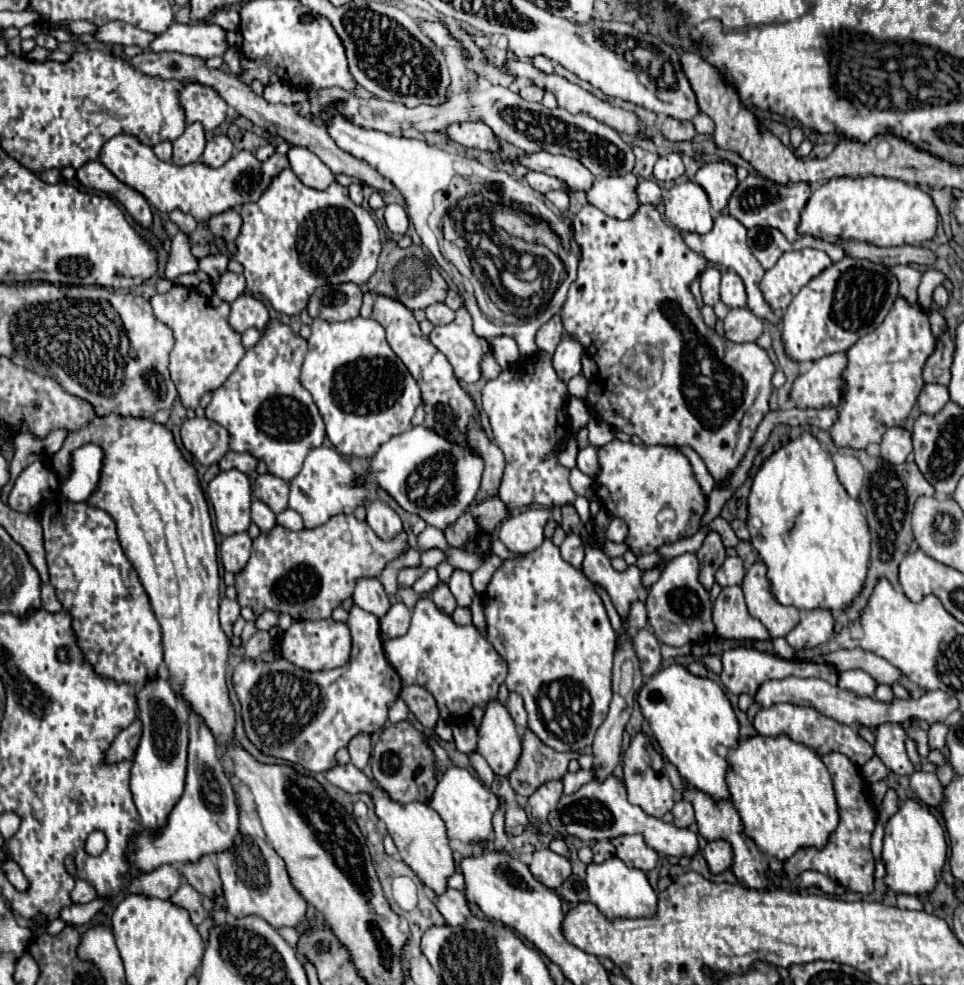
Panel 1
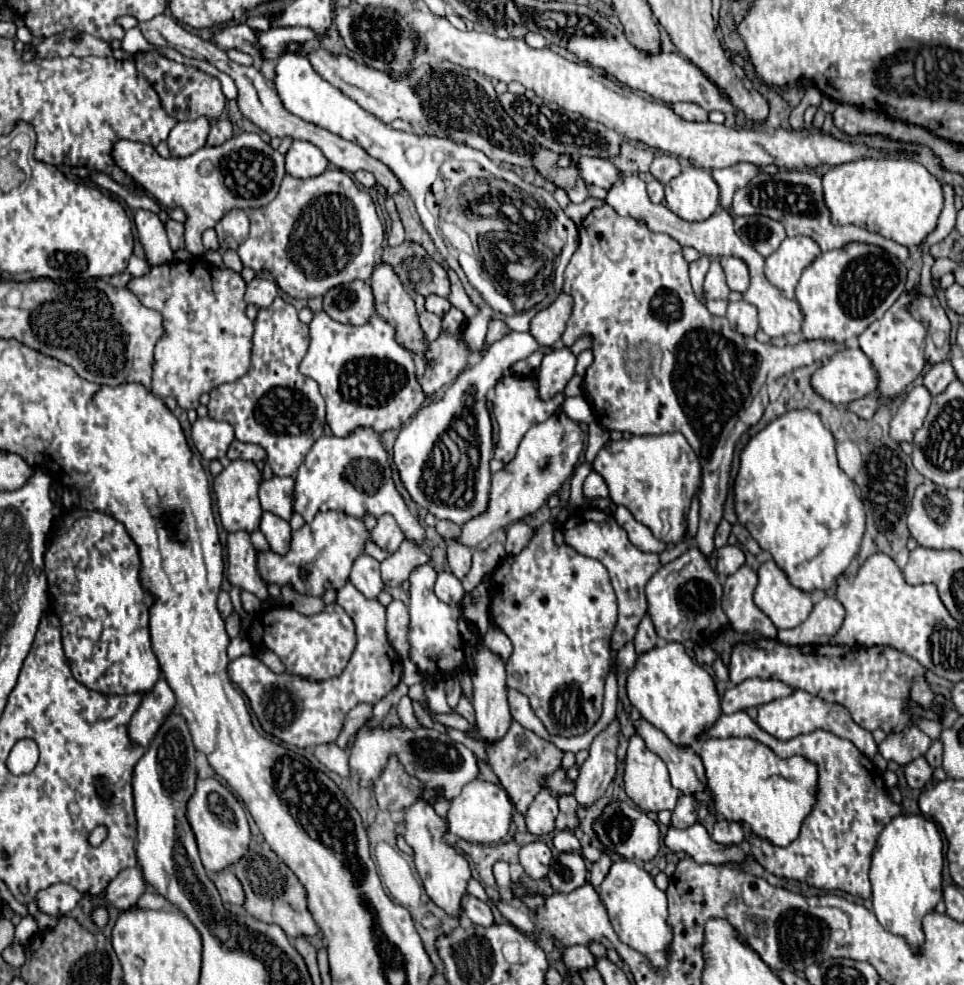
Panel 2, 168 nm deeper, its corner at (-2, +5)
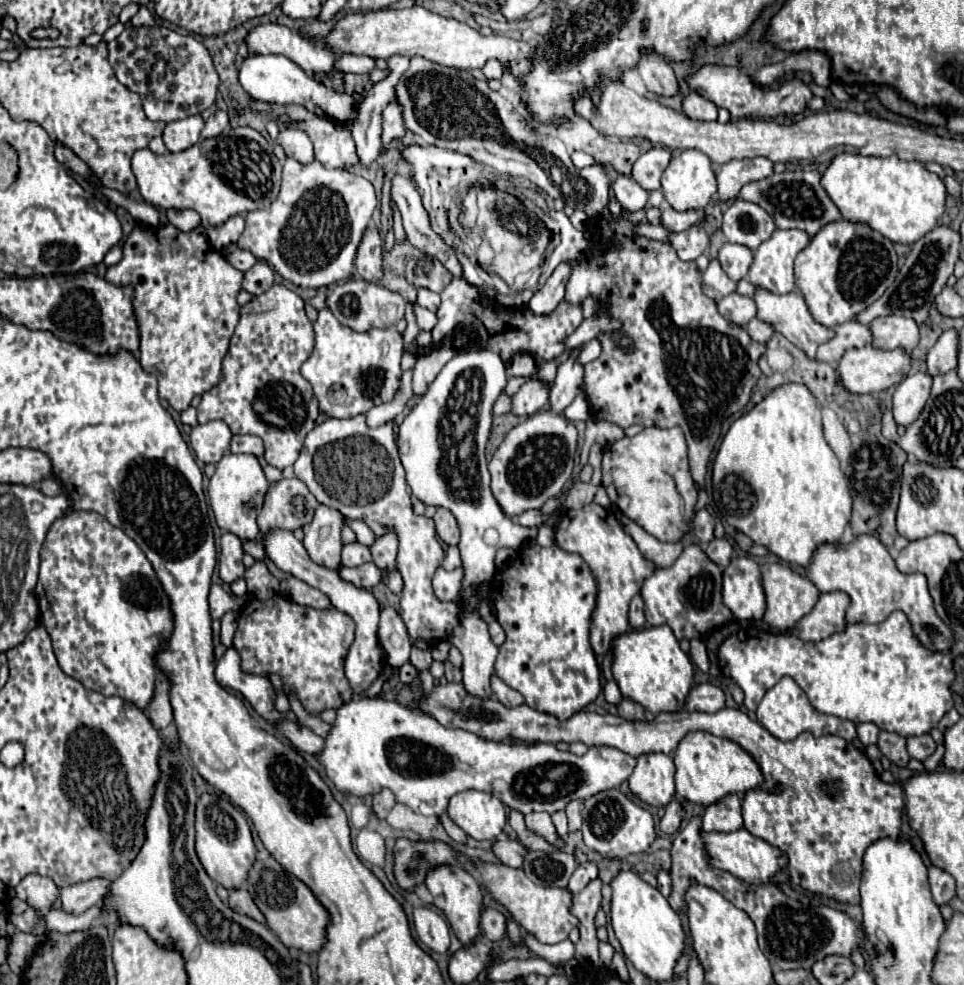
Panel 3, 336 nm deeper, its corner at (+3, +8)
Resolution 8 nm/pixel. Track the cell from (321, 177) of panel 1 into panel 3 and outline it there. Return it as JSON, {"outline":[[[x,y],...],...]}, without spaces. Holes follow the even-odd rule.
{"outline":[[[285,128],[285,130],[281,130],[275,142],[283,146],[283,150],[285,150],[285,154],[289,158],[299,160],[301,164],[309,164],[309,162],[315,160],[313,144],[311,144],[307,132],[299,130],[299,128]]]}

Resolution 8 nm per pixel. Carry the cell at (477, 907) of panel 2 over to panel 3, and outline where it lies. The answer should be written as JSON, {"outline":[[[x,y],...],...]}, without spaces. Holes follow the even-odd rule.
{"outline":[[[485,908],[483,910],[483,916],[481,916],[481,928],[483,928],[483,934],[497,942],[505,936],[507,932],[507,924],[505,924],[505,916],[499,912],[499,910],[493,910],[493,908]]]}

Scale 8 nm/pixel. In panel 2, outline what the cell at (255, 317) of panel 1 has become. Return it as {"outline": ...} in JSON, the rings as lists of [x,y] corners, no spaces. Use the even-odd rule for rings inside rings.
{"outline":[[[254,277],[246,287],[244,301],[248,305],[254,305],[256,309],[262,309],[262,307],[268,307],[276,299],[276,295],[278,295],[278,289],[274,281],[264,277]]]}

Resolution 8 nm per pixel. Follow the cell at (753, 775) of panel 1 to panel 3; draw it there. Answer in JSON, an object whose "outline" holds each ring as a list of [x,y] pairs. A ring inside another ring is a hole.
{"outline":[[[689,732],[673,750],[673,760],[677,766],[675,786],[677,794],[701,804],[709,806],[719,798],[733,792],[747,792],[749,788],[757,788],[763,780],[757,762],[735,742],[717,738],[709,732]]]}

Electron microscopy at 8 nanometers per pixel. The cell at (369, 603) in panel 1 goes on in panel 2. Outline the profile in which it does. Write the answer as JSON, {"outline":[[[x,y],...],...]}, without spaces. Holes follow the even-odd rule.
{"outline":[[[362,555],[354,561],[350,581],[362,595],[366,595],[366,599],[376,599],[384,591],[380,563],[370,555]]]}

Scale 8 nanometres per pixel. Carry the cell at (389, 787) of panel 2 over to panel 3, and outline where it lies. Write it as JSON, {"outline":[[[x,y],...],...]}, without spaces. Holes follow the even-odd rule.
{"outline":[[[383,790],[383,792],[373,796],[373,812],[375,812],[377,818],[383,820],[393,806],[395,806],[395,798],[393,798],[393,794],[389,790]]]}

